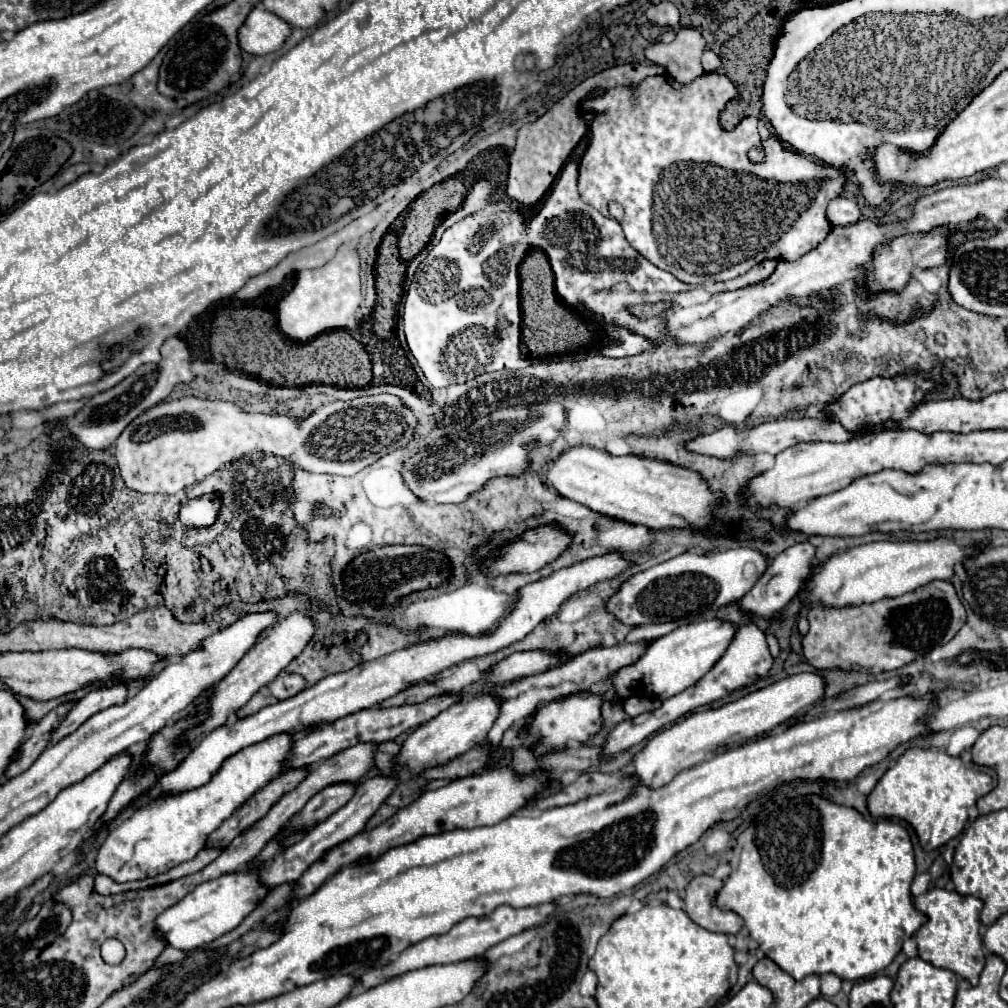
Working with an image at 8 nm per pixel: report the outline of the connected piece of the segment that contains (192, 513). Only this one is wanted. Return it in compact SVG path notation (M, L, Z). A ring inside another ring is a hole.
M208 493L196 499L188 499L188 503L184 503L178 511L178 523L188 529L212 527L218 519L220 505L220 493Z

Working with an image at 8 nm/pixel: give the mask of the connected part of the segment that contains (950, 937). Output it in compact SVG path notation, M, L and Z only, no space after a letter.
M930 889L928 893L918 895L914 899L914 905L918 911L922 911L928 917L928 923L924 923L914 935L918 943L920 959L932 963L934 967L950 969L956 975L968 979L972 985L976 985L984 969L984 947L980 937L982 901L978 897L960 895L956 891Z

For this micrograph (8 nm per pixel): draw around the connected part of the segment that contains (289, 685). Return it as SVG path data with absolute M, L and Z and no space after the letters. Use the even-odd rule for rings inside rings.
M278 675L270 685L270 693L276 697L276 699L288 699L288 697L294 697L296 693L300 693L300 689L306 689L308 687L308 681L300 675Z

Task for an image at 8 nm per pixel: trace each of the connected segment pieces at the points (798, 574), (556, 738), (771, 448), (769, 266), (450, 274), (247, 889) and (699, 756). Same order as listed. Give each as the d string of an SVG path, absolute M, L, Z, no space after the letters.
M796 543L792 547L788 547L786 551L782 551L766 569L766 573L758 579L758 583L752 587L752 591L748 591L740 605L744 611L756 613L764 619L772 619L790 599L794 599L794 595L800 591L802 583L808 579L810 575L810 559L814 557L814 545L810 543Z
M578 693L578 695L564 697L560 701L552 701L552 703L544 705L542 709L538 709L534 721L528 725L530 733L532 731L542 733L540 741L534 745L536 755L544 755L548 751L562 751L568 741L586 743L592 735L596 735L600 731L600 705L602 705L602 701L604 699L600 695Z
M802 417L802 419L778 419L778 421L770 421L770 423L762 423L744 431L738 431L734 427L726 427L720 429L712 435L698 435L696 441L688 443L690 451L698 451L698 453L708 453L714 457L732 457L738 453L772 453L778 455L780 451L798 445L802 441L834 441L834 443L844 443L844 441L852 441L858 439L866 433L856 433L856 437L852 437L852 433L848 433L848 429L844 429L844 425L840 425L840 421L824 421L824 417Z
M768 259L768 261L762 261L760 265L752 267L748 273L732 279L732 281L724 281L720 283L720 291L722 289L740 289L740 287L748 287L748 285L754 285L754 283L760 283L764 279L768 279L772 275L772 271L776 269L776 261L774 259Z
M566 163L558 181L550 189L544 203L536 213L526 215L516 205L510 211L482 215L474 213L460 223L446 229L440 243L430 251L430 255L420 263L408 295L404 303L404 333L408 347L422 367L428 383L432 387L448 387L452 383L466 383L482 373L500 371L500 369L522 369L532 363L532 359L524 357L520 351L522 337L522 315L518 301L518 263L522 261L520 253L532 247L542 249L554 271L554 291L560 301L568 307L578 303L578 295L584 287L592 287L596 291L610 289L612 285L626 281L636 293L658 293L658 291L688 291L690 285L678 281L674 275L660 271L652 263L648 263L638 251L630 247L626 241L622 227L616 219L604 217L594 207L586 205L578 195L579 166Z
M250 867L246 871L228 873L228 875L218 877L216 881L198 885L182 901L168 907L164 913L160 913L160 917L156 917L154 935L160 937L170 947L176 947L182 951L192 951L192 949L204 947L204 945L216 941L218 937L230 933L234 927L238 927L244 921L244 917L268 893L268 889L264 889L264 885L260 885L256 871L258 871L258 867Z
M800 673L786 677L782 681L776 681L770 687L764 687L760 691L754 691L738 701L726 703L718 709L698 711L690 713L686 719L674 723L668 729L662 729L656 733L628 763L628 779L638 785L648 785L650 789L658 789L660 785L666 785L676 777L680 771L690 769L704 761L708 753L714 753L716 749L732 743L744 743L750 741L780 723L794 717L800 709L814 705L824 695L824 679L816 673Z

